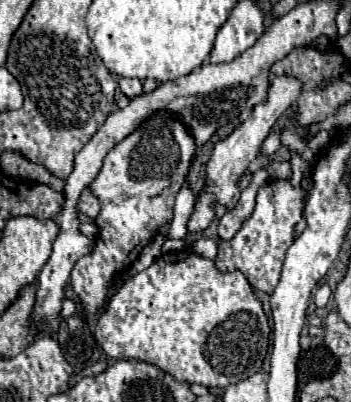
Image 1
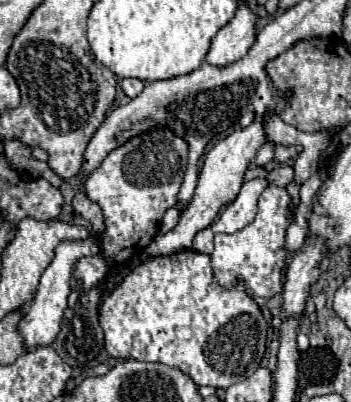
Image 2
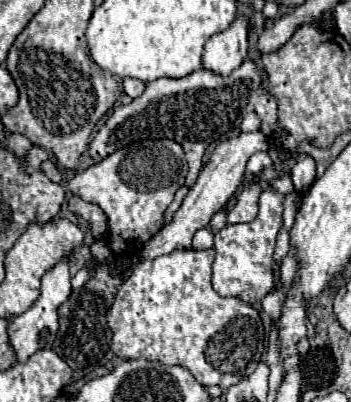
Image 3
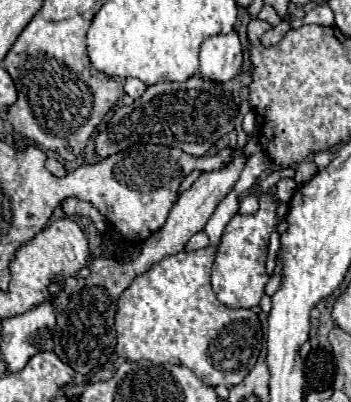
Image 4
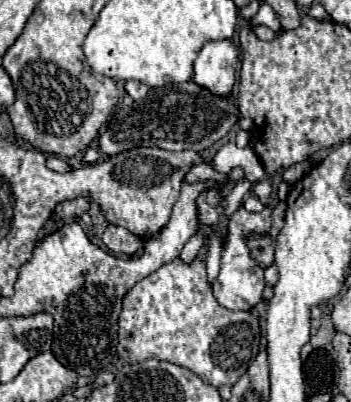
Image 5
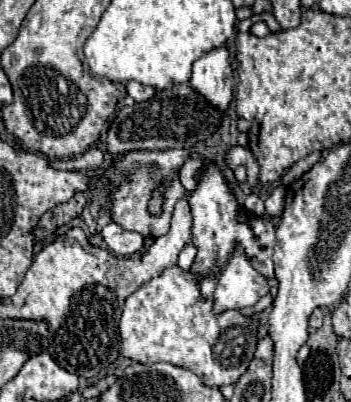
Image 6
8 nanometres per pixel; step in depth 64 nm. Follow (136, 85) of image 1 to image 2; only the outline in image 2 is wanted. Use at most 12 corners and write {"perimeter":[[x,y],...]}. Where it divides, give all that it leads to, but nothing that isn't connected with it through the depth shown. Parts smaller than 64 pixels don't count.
{"perimeter":[[136,78],[120,82],[128,98],[136,98],[142,92],[144,82]]}

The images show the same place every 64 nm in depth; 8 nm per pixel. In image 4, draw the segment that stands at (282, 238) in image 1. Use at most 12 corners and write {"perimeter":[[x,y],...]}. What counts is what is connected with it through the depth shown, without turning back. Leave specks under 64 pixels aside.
{"perimeter":[[276,200],[234,214],[212,268],[228,308],[254,308],[268,282]]}

